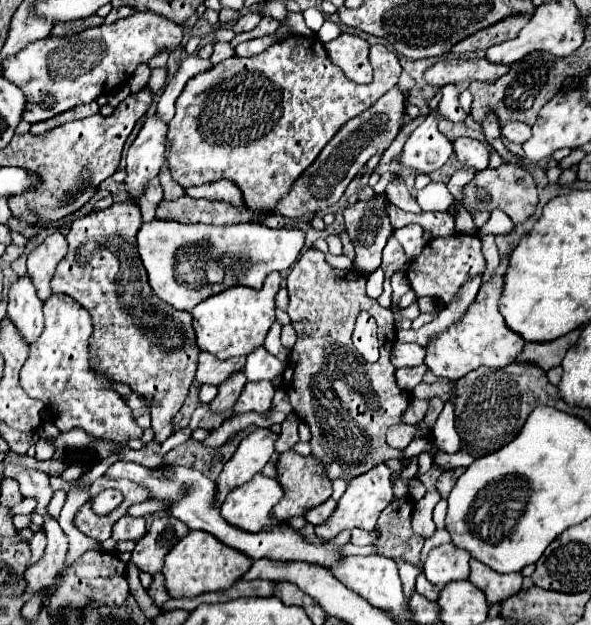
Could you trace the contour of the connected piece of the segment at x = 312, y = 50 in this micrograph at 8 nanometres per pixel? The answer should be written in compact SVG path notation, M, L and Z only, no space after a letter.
M287 36L271 44L265 52L249 58L227 58L211 70L193 76L177 98L177 112L167 124L171 140L169 168L173 180L183 188L201 186L217 180L229 180L243 192L245 204L251 210L273 210L277 202L289 194L295 180L315 162L327 142L347 124L391 90L401 74L397 54L387 46L371 46L373 82L355 84L331 60L323 42L315 36Z

